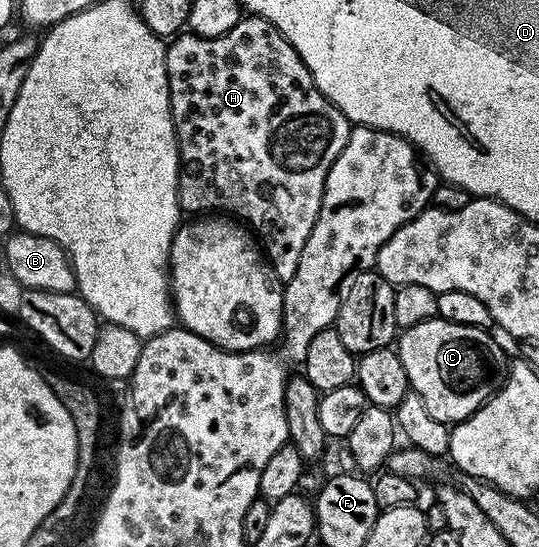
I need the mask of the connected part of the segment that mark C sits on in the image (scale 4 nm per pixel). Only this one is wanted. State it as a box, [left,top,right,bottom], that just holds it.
[395,316,507,427]

